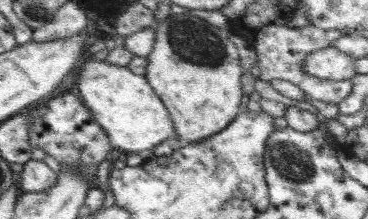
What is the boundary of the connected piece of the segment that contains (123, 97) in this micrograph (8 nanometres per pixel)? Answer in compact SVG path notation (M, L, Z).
M87 58L77 73L75 92L91 116L109 136L114 149L136 153L153 149L165 140L177 138L169 113L145 76L137 75L127 66L109 64L107 60Z

